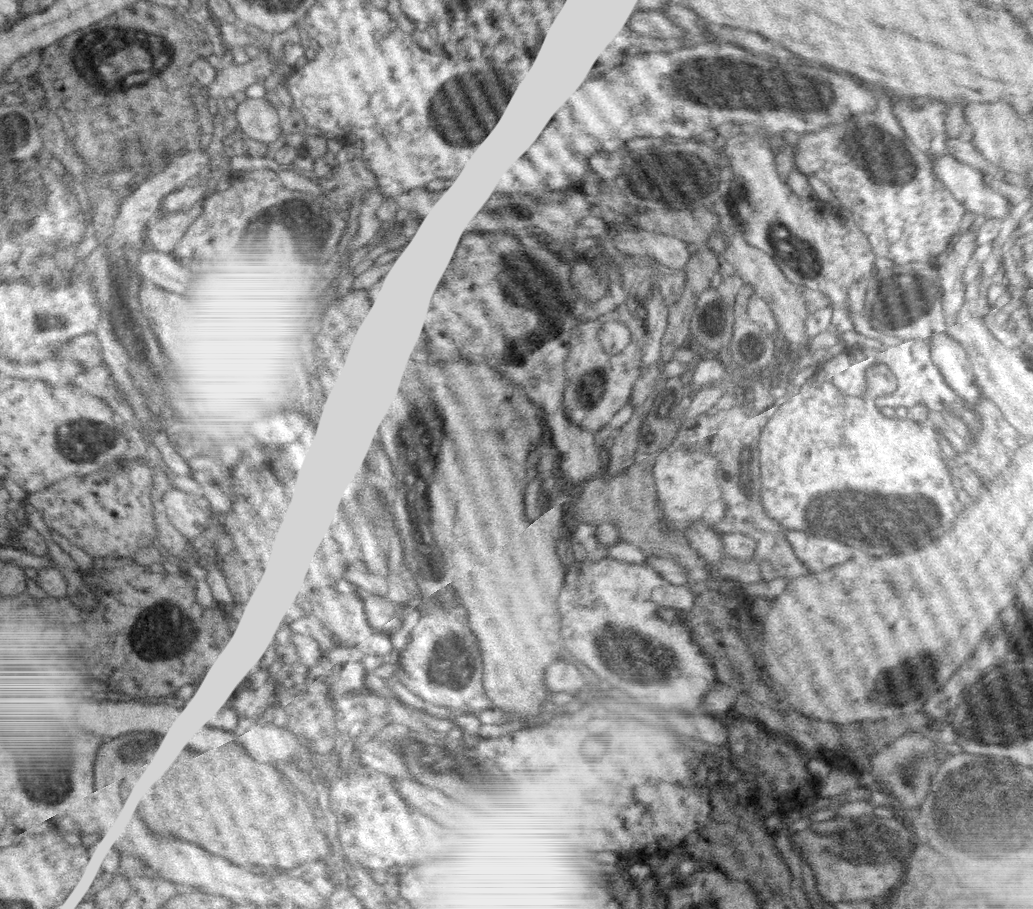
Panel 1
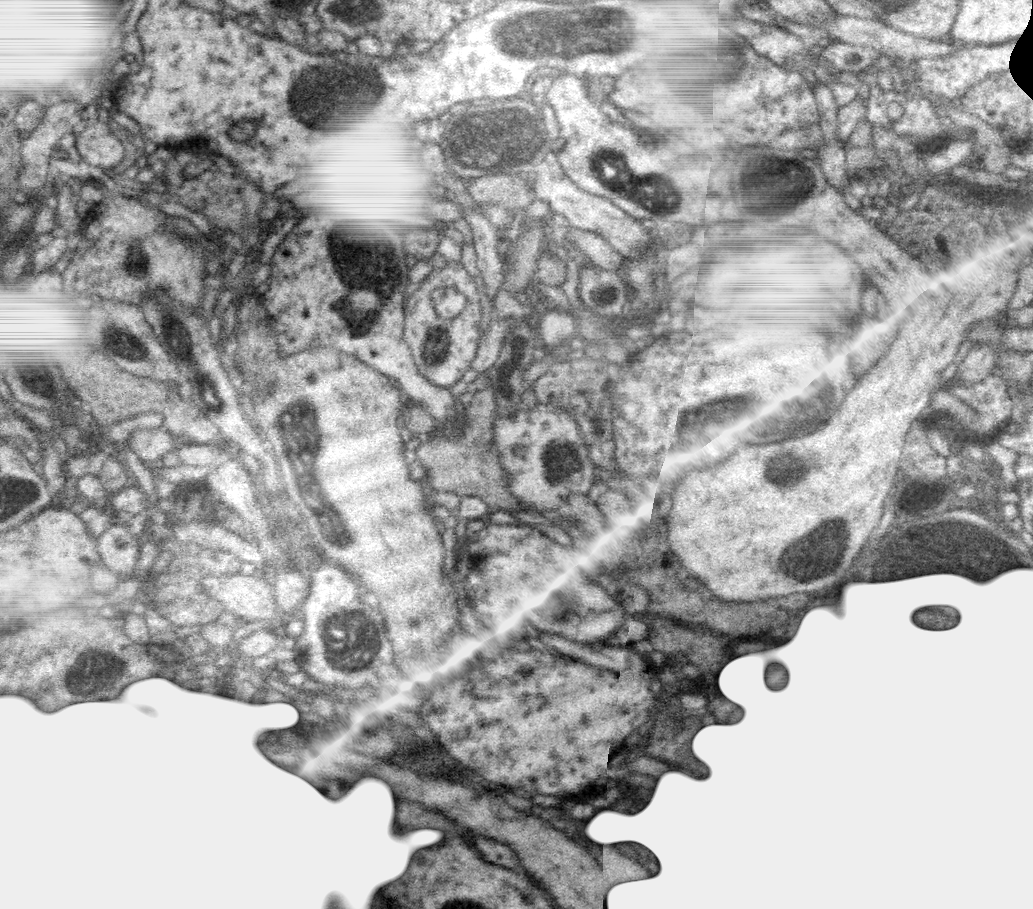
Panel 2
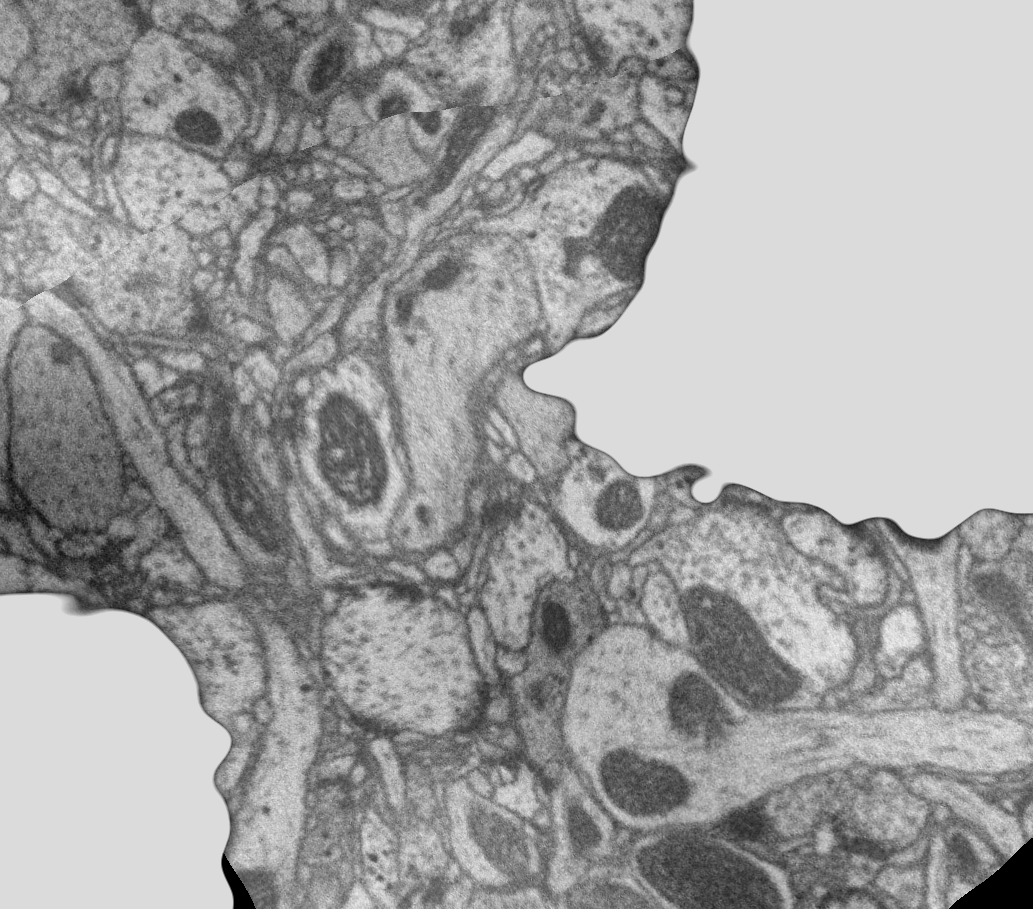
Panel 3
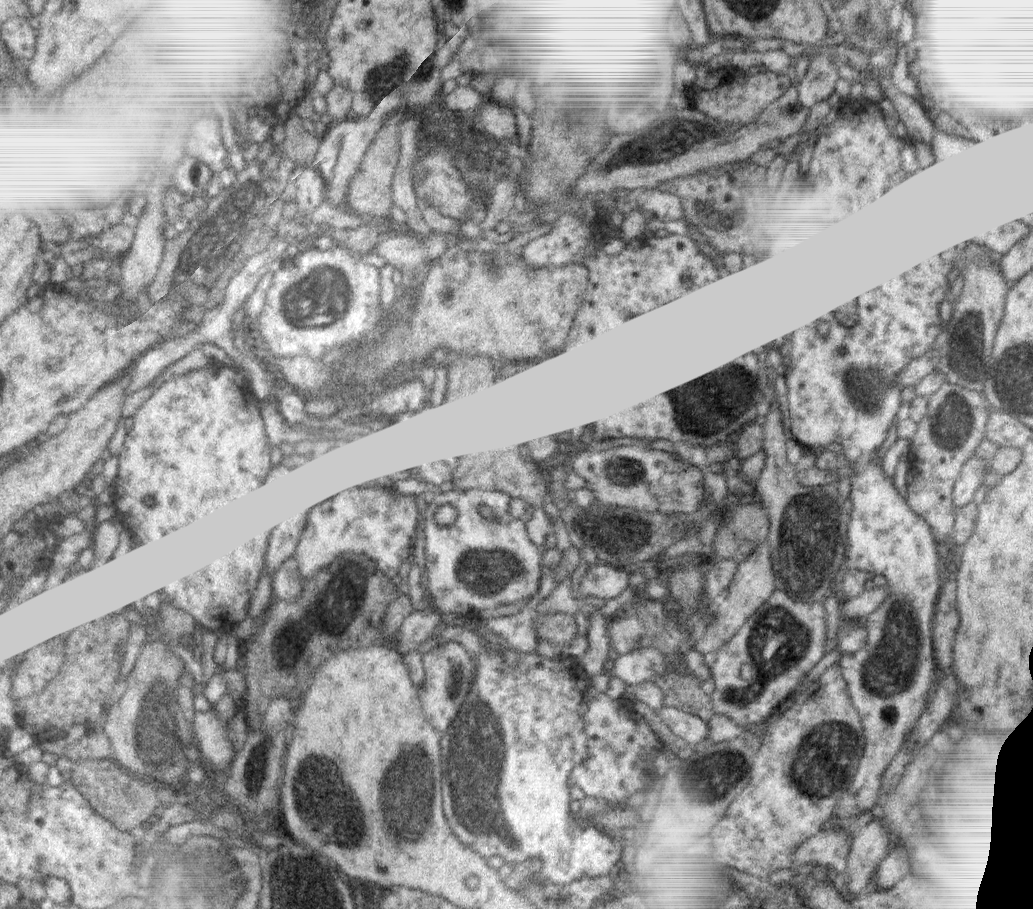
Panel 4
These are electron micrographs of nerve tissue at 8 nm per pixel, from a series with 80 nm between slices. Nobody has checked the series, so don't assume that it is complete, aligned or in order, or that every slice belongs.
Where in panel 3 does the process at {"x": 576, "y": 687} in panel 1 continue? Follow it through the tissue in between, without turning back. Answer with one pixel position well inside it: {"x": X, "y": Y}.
{"x": 441, "y": 567}

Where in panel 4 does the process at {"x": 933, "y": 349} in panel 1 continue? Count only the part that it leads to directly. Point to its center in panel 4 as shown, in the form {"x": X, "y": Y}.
{"x": 507, "y": 761}

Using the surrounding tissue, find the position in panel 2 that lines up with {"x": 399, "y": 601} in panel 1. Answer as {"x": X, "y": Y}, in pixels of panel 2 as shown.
{"x": 314, "y": 575}

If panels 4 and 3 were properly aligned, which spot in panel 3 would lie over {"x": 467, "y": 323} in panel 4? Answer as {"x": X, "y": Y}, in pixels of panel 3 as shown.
{"x": 453, "y": 334}

